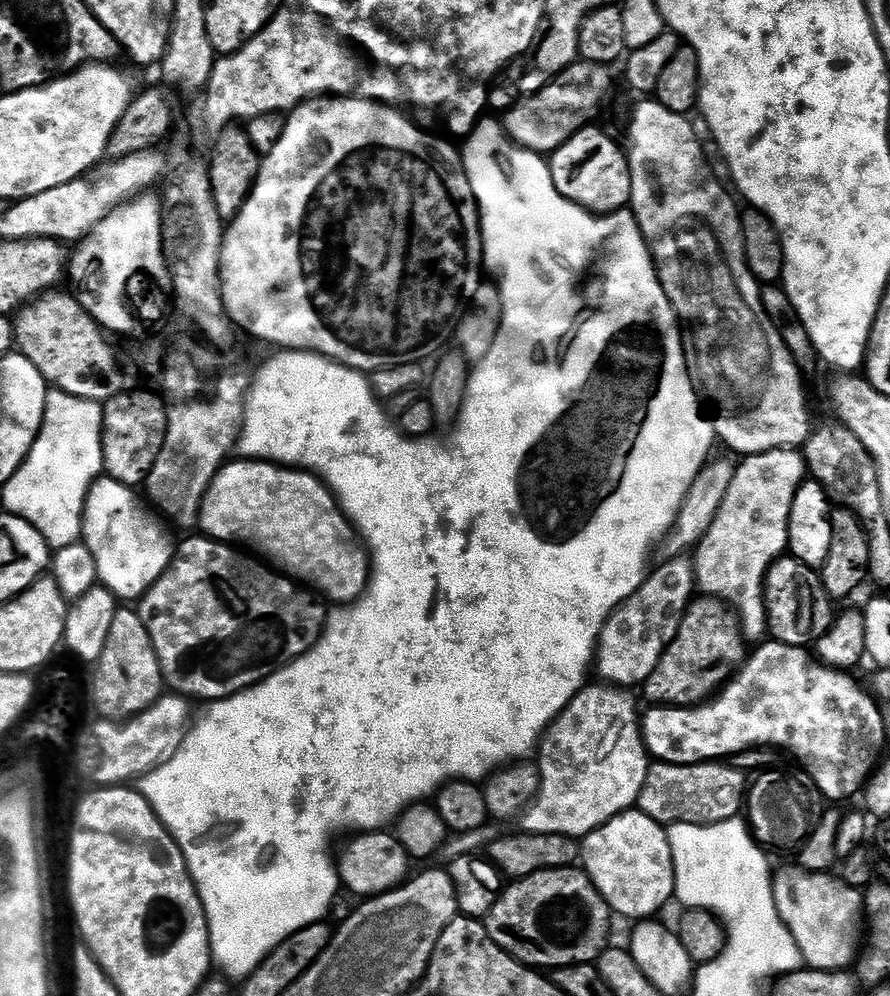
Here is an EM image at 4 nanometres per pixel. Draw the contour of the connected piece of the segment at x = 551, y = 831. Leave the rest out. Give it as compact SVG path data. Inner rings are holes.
M599 686L600 688L585 687L579 695L572 700L567 710L560 716L559 720L552 725L550 729L550 740L552 736L552 769L546 772L546 779L543 781L542 789L538 799L523 813L525 833L533 836L575 836L577 838L591 837L605 824L610 823L616 816L622 816L625 812L633 811L637 807L636 804L641 803L642 797L645 795L646 789L650 784L650 768L648 772L648 760L650 761L650 753L648 746L644 741L644 729L642 727L641 709L636 709L636 704L631 700L627 691L621 690L615 686Z

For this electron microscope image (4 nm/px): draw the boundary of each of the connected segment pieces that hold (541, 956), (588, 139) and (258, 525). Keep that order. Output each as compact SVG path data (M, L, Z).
M556 870L545 875L541 879L545 880L525 898L524 905L512 924L517 938L524 943L523 955L541 969L555 970L571 964L596 964L610 947L608 935L612 932L614 913L604 895L600 893L600 889L596 887L595 879L587 871L580 871Z
M596 130L581 132L562 149L564 160L568 163L566 195L575 204L597 214L627 209L632 200L632 164L623 146L610 133L592 131Z
M260 458L240 459L230 464L224 468L213 491L208 507L209 524L207 535L211 539L243 546L259 554L283 575L323 594L329 601L356 600L368 588L368 556L360 549L361 537L332 488L311 472L265 462Z

